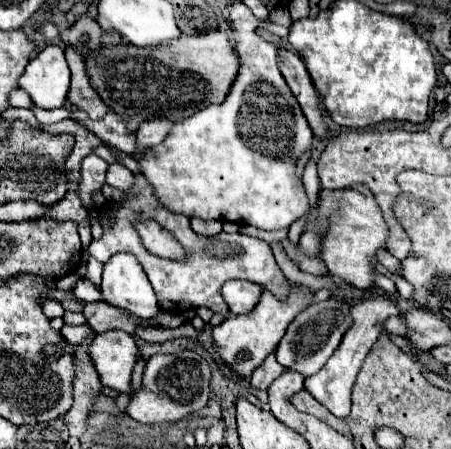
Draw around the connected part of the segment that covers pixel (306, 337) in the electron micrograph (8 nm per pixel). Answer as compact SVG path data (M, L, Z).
M327 299L327 301L319 301L315 305L309 305L305 311L301 311L291 321L285 337L279 341L279 347L275 351L277 361L289 371L295 371L303 377L311 377L327 363L331 353L339 347L339 341L343 339L349 325L351 325L351 319L349 319L347 303Z

